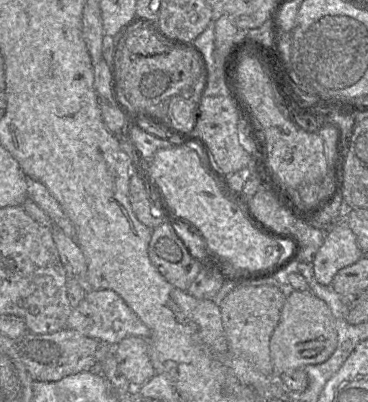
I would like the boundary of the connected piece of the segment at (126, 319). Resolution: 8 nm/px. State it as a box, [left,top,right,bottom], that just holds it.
[66,289,150,347]

